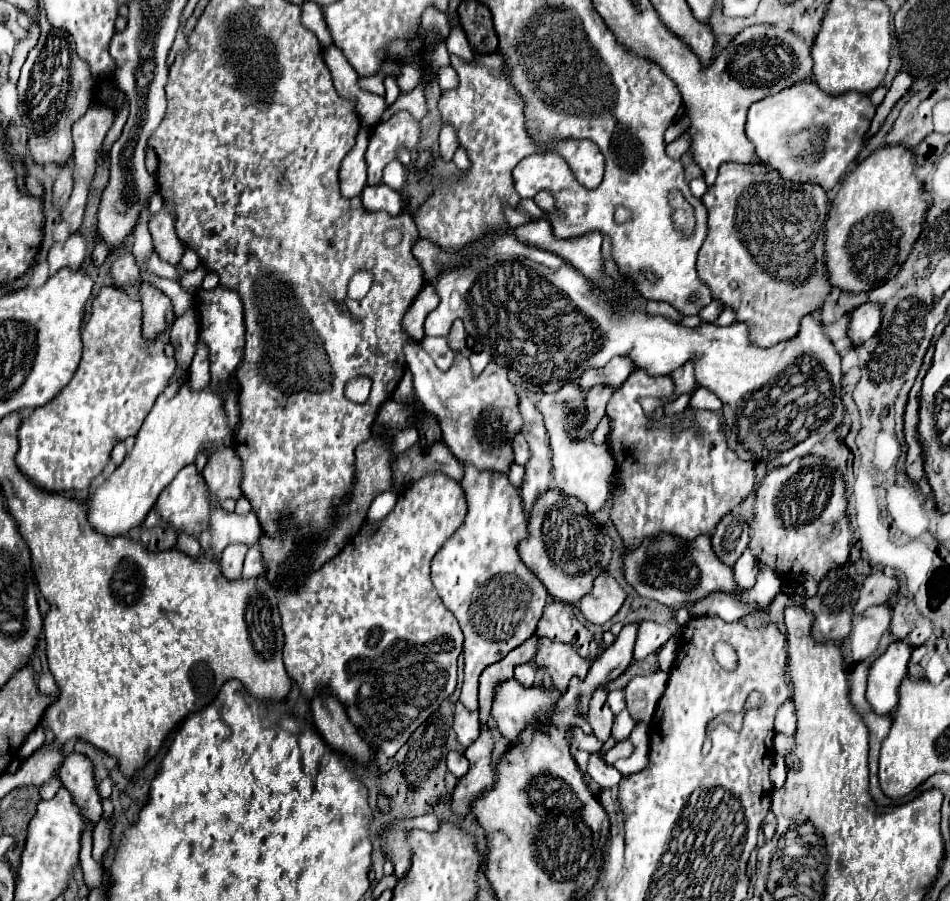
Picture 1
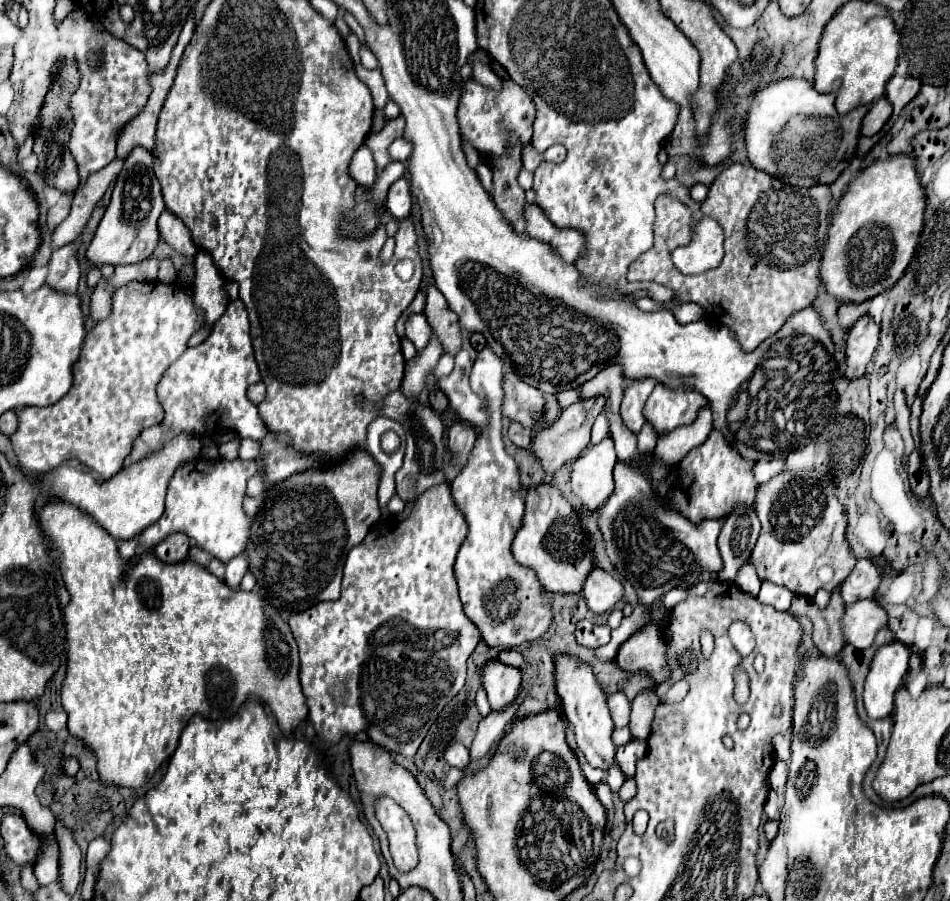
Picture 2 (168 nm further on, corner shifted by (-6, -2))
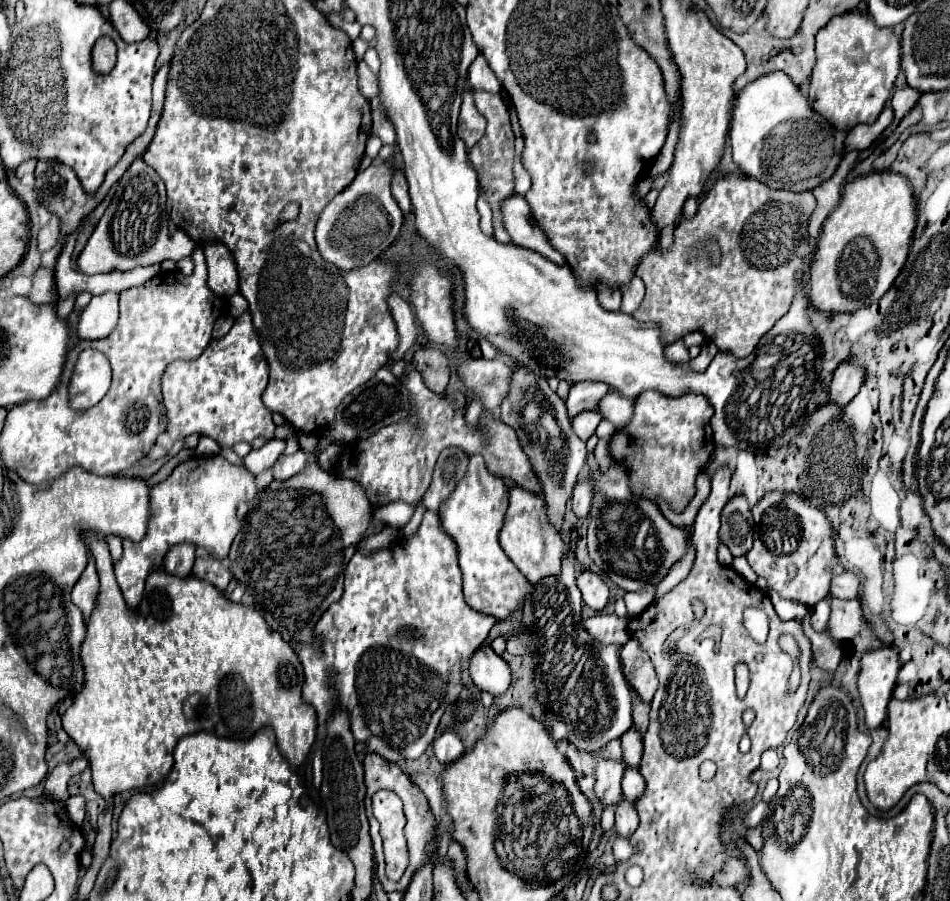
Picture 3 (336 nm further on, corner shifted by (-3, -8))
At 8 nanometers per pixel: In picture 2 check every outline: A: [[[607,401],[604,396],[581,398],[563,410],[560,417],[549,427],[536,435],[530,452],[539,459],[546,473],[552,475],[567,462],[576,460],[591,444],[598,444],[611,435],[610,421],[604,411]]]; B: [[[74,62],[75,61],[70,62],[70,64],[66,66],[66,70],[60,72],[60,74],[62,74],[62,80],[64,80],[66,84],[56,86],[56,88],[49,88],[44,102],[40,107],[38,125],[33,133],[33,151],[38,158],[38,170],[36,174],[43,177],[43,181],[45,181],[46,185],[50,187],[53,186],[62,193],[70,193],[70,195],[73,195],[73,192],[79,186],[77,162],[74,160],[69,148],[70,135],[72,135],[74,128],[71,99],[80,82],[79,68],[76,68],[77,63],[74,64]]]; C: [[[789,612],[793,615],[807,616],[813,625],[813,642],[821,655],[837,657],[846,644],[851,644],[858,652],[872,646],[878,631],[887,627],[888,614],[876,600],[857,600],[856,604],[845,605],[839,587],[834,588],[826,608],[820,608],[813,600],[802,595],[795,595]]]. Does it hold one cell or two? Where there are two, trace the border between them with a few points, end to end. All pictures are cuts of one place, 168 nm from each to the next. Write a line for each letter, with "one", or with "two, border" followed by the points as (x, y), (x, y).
A: two, border (603, 411), (593, 421), (590, 430), (591, 443)
B: one
C: two, border (846, 605), (840, 621), (840, 627), (847, 643)

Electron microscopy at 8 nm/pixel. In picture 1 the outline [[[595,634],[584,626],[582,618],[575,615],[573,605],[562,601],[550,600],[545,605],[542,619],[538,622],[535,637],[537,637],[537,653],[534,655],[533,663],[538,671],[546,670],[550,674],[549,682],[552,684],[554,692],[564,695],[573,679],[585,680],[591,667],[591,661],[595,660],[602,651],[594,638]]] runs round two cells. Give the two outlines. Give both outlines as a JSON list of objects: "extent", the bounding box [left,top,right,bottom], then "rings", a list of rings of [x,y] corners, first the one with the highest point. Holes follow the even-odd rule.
[{"extent":[535,600,602,662],"rings":[[[550,600],[545,605],[535,633],[535,637],[546,637],[574,646],[578,654],[589,662],[595,660],[602,651],[594,635],[584,626],[582,618],[575,615],[573,605],[555,600]]]},{"extent":[533,637,591,695],"rings":[[[537,637],[537,653],[533,659],[534,666],[538,671],[546,670],[550,674],[549,682],[554,692],[564,695],[573,679],[585,680],[591,667],[591,663],[575,650],[574,646],[552,641],[546,637]]]}]

